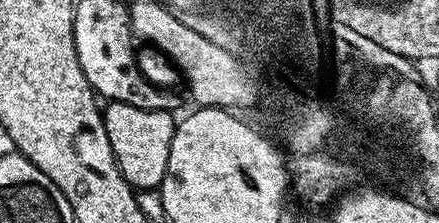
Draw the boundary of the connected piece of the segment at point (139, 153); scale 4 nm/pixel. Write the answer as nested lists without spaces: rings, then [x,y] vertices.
[[[112,102],[103,109],[106,138],[110,138],[112,153],[116,156],[116,165],[126,182],[134,190],[156,190],[164,181],[166,166],[170,162],[170,142],[176,133],[177,121],[172,120],[168,110],[146,110],[138,106],[130,106],[126,102]]]

